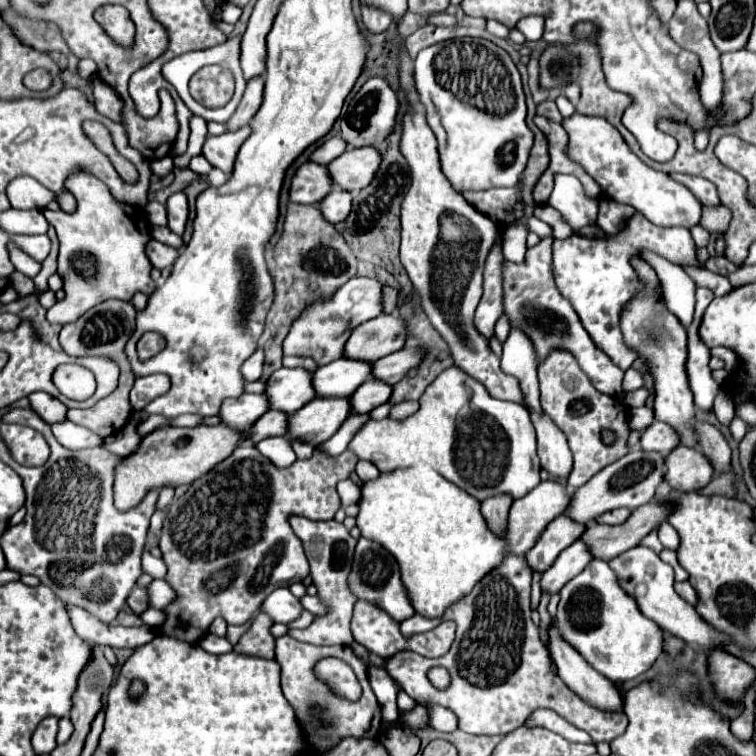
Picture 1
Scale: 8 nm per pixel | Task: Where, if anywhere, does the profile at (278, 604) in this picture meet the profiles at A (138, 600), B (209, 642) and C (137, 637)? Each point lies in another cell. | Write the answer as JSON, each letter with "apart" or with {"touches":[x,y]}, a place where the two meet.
{"A":"apart","B":"apart","C":"apart"}

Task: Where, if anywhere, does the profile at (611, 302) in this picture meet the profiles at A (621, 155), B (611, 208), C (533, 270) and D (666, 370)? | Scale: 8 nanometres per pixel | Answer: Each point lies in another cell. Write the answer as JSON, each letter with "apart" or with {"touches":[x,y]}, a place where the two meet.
{"A":{"touches":[657,224]},"B":{"touches":[624,225]},"C":{"touches":[578,313]},"D":{"touches":[621,328]}}

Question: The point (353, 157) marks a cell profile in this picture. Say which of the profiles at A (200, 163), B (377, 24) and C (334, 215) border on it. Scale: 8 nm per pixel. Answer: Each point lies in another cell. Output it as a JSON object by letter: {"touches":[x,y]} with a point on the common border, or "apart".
{"A":"apart","B":"apart","C":{"touches":[344,189]}}

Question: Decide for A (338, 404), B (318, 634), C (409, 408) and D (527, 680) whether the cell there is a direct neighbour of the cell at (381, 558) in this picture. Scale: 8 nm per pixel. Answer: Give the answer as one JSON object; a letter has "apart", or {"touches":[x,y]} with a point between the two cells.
{"A":"apart","B":{"touches":[350,571]},"C":"apart","D":{"touches":[407,617]}}

